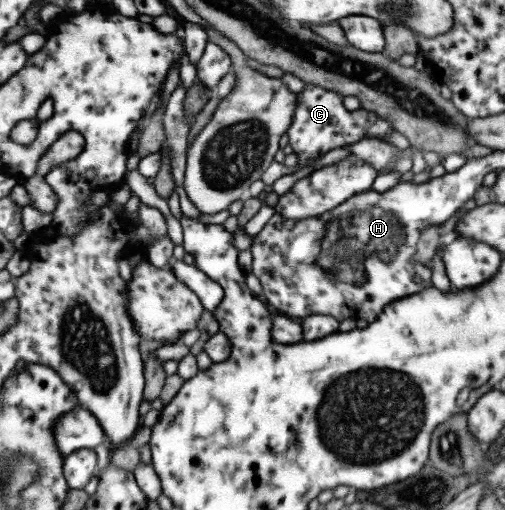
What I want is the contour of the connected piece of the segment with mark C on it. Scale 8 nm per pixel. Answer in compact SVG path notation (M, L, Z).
M305 83L304 88L296 94L296 106L288 130L285 132L288 142L296 154L297 164L309 158L322 155L333 148L354 144L362 138L377 138L390 130L391 124L374 112L362 107L358 110L344 108L343 97L329 89Z

